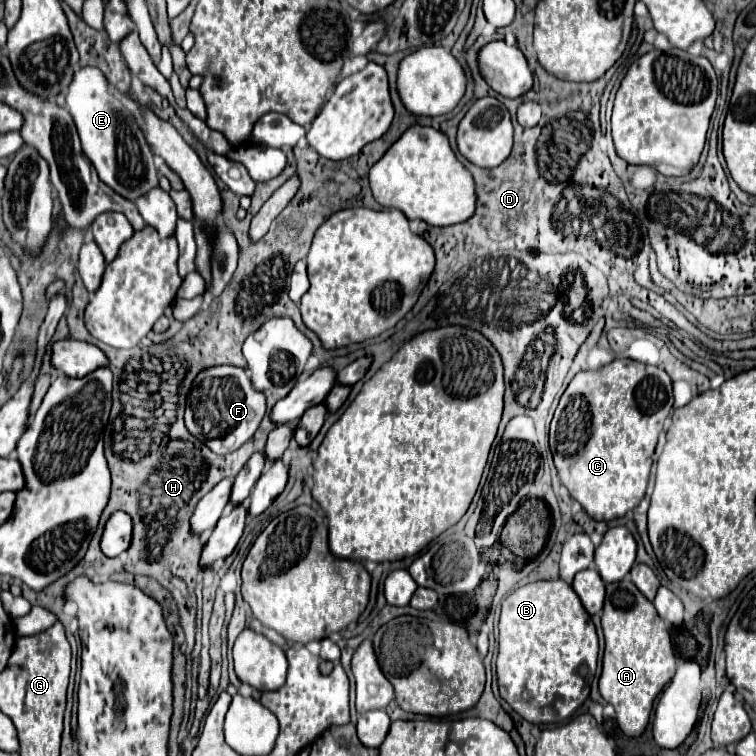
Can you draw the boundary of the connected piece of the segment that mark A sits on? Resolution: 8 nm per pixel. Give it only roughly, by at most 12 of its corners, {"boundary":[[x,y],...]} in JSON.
{"boundary":[[629,577],[607,585],[599,693],[639,737],[677,655]]}

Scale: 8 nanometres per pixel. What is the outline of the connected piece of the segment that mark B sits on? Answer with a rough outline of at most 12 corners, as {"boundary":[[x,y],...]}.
{"boundary":[[561,579],[515,589],[499,695],[529,723],[589,697],[599,641]]}

